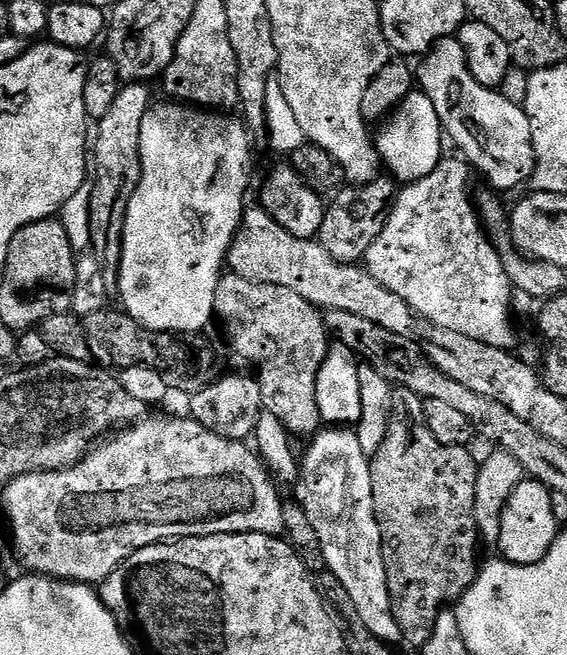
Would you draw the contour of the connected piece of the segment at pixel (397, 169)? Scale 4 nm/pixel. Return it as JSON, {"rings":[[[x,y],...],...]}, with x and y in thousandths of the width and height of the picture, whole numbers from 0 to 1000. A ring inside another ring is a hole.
{"rings":[[[728,137],[705,157],[704,165],[668,191],[668,195],[670,203],[665,200],[660,208],[663,232],[670,238],[672,252],[690,273],[700,278],[743,275],[751,272],[751,266],[758,266],[758,260],[776,252],[785,237],[787,214],[780,206],[776,182],[765,165],[765,156],[753,148],[748,139]]]}

